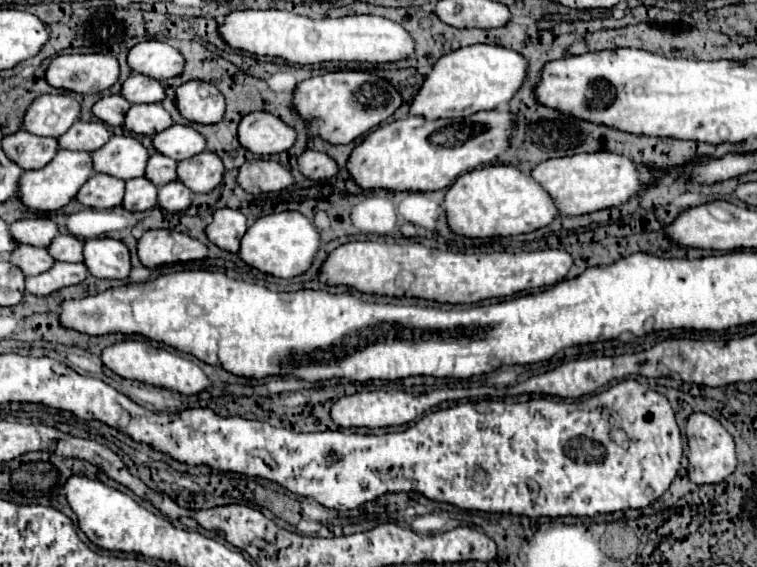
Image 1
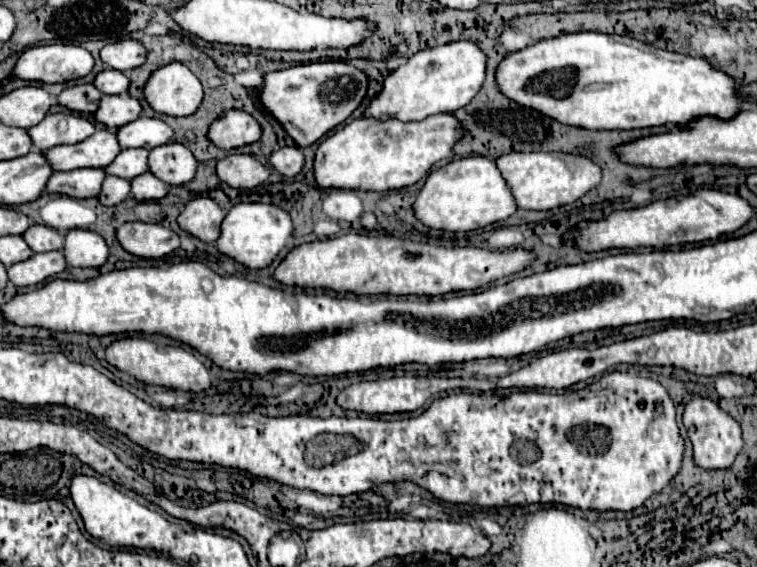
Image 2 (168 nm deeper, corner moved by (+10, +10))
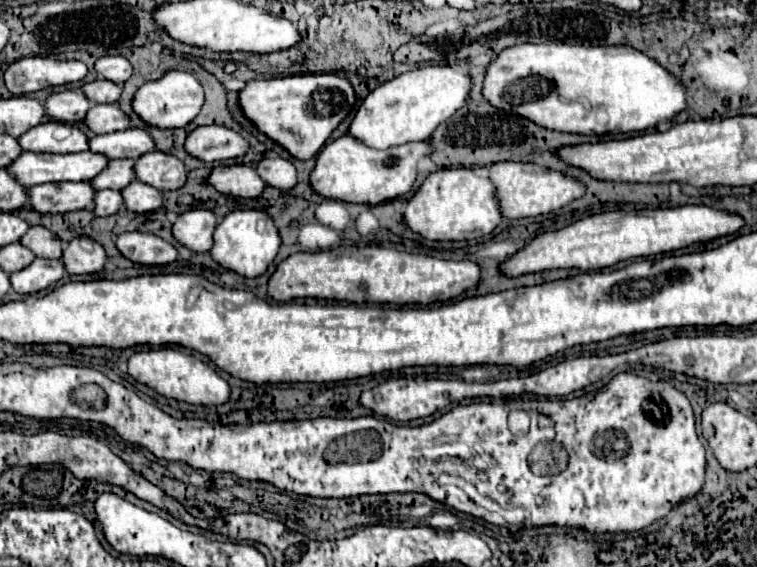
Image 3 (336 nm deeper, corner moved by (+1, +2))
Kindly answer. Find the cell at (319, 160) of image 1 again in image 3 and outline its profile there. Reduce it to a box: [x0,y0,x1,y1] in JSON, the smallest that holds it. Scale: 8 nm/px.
[257,158,297,190]

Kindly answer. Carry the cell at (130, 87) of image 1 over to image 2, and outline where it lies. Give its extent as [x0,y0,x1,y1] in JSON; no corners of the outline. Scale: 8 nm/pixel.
[92,70,128,94]

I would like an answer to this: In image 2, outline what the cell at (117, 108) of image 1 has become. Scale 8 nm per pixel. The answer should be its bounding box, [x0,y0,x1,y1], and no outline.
[58,84,102,114]

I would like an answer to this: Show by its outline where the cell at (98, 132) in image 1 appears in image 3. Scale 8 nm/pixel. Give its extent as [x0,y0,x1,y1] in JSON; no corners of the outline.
[19,122,89,154]

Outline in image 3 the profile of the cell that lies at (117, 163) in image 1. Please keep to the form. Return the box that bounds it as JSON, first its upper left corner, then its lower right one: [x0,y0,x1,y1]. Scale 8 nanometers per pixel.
[9,152,109,186]

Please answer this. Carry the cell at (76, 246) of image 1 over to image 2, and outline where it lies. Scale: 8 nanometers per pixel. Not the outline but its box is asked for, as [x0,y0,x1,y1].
[22,224,64,252]

